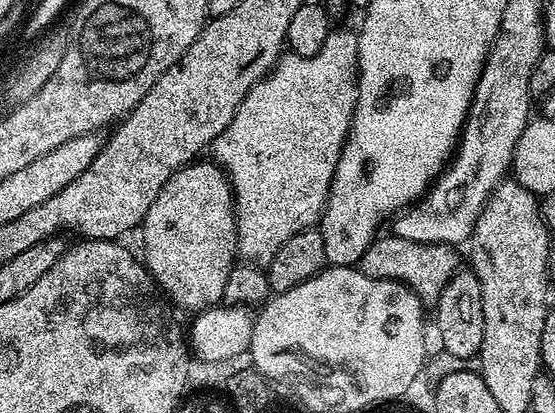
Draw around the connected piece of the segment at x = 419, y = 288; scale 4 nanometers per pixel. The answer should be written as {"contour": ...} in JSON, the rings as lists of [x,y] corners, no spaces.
{"contour":[[[392,233],[385,234],[374,239],[367,253],[363,253],[359,264],[361,272],[367,277],[394,279],[396,283],[406,283],[418,299],[436,301],[443,293],[447,281],[451,281],[451,277],[459,270],[457,255],[453,252],[456,250],[447,243],[420,243],[407,241]]]}

